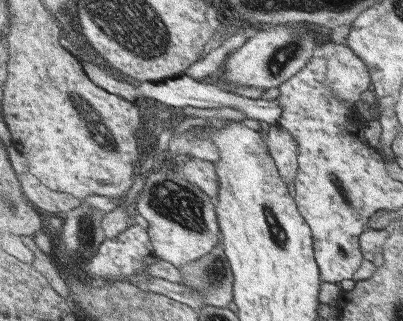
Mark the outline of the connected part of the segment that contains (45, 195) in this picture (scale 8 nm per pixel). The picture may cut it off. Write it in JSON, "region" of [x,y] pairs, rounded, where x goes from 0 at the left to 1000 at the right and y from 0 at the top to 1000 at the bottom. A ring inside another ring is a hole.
{"region":[[[72,536],[47,545],[42,555],[62,607],[60,623],[82,636],[104,667],[124,670],[144,660],[166,667],[206,636],[203,620],[179,604],[127,592],[97,555],[87,555]]]}

